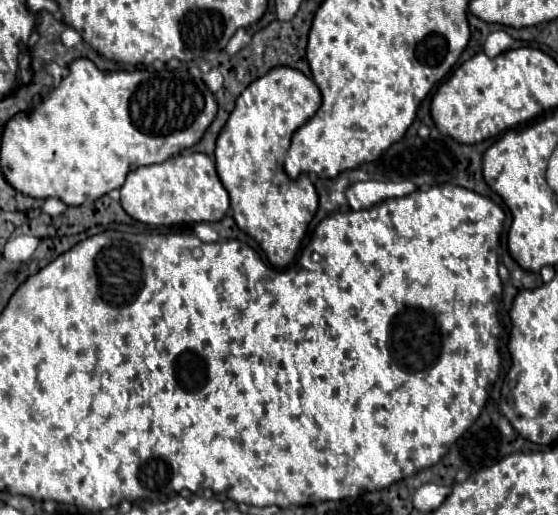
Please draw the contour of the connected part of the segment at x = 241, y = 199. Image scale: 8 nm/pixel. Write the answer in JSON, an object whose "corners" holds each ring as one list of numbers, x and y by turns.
{"corners":[[286,66,272,68,266,76,258,78,242,92,242,96,236,100,234,112,230,114,216,142,216,170,218,170,218,176,224,188,230,194,230,206,234,212,234,220,240,230,250,234,260,244,260,248,266,252,268,262,274,268,288,268,288,264,296,260,302,240,308,232,308,224,318,210,318,194,310,178,292,180,284,172,282,162,288,154,292,132,304,126,318,112,320,104,322,104,322,94,318,86,310,78,306,78,300,70,286,68]]}

